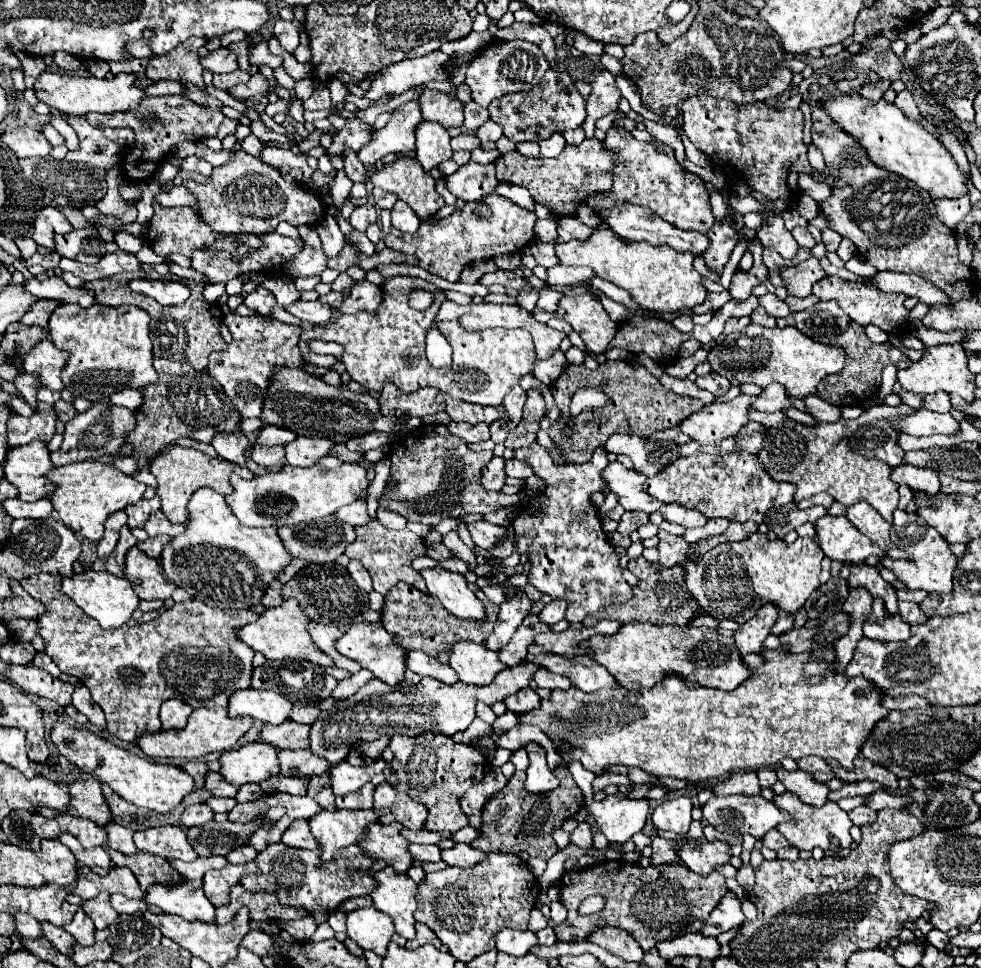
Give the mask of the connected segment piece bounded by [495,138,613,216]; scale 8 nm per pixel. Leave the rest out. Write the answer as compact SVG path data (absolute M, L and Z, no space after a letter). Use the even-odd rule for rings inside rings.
M589 138L583 144L569 144L557 158L525 158L519 152L507 152L495 160L495 166L499 182L525 186L535 202L557 216L577 216L585 196L607 192L613 182L613 156L609 156L605 142L597 138Z

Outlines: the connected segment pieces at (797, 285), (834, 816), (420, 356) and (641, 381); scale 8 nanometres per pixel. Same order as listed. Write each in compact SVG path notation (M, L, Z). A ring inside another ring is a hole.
M807 258L805 262L789 268L781 268L781 278L787 282L787 292L797 298L807 298L811 286L825 276L817 258Z
M783 792L783 794L777 794L773 798L773 802L783 808L785 812L789 812L791 820L785 822L785 824L779 824L777 830L787 838L787 842L791 846L795 846L797 850L813 850L815 846L823 848L823 850L829 850L831 848L831 838L835 838L839 842L841 848L849 848L849 844L853 842L851 836L849 836L849 828L853 826L853 822L849 822L849 816L847 812L843 812L837 802L829 802L829 804L823 804L821 808L813 808L813 806L807 806L803 804L793 792Z
M393 276L393 278L383 280L381 292L383 292L383 302L375 312L361 310L351 316L339 316L337 320L325 326L303 330L301 340L299 340L301 356L307 362L323 366L323 368L329 368L337 360L341 360L345 364L345 370L351 374L351 378L371 392L381 392L381 386L385 382L393 382L403 392L415 392L423 386L433 386L457 400L465 400L465 402L481 404L481 406L499 406L505 394L521 380L521 376L533 370L535 346L529 332L519 330L519 328L517 330L507 330L507 328L489 330L487 328L481 332L469 332L461 328L461 324L453 324L453 322L437 324L453 348L453 362L445 368L433 368L425 356L425 336L441 304L447 300L443 290L421 278ZM413 288L425 288L435 294L435 302L429 310L419 312L407 304L409 292ZM311 338L343 344L345 352L339 358L313 354L307 348L307 342Z
M619 360L619 362L605 362L597 370L589 370L583 364L573 366L569 364L563 374L551 384L551 394L555 398L555 404L561 412L561 416L551 424L549 436L553 444L561 450L563 460L567 464L581 464L587 462L595 448L603 446L605 440L611 434L637 434L641 438L649 438L657 430L679 426L687 416L703 408L701 400L679 396L675 392L667 392L659 380L645 370L643 364L637 364L633 360ZM579 388L597 388L609 396L607 406L597 408L593 412L583 412L577 418L577 426L573 426L571 438L563 436L563 428L569 422L567 408L571 402L571 396Z

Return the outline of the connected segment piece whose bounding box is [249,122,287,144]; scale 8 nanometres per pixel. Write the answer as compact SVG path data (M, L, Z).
M251 122L249 124L251 132L263 142L263 144L273 144L273 142L287 142L287 138L283 134L277 134L273 132L271 128L267 128L263 122Z

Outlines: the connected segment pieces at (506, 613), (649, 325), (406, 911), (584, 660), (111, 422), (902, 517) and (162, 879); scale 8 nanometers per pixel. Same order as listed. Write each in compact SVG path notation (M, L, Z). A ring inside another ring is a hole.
M515 592L513 598L503 602L499 606L499 616L497 616L495 628L493 628L491 636L485 640L485 648L501 650L511 640L511 636L515 634L515 630L523 622L523 618L529 614L529 608L531 608L531 602L523 592Z
M635 316L619 324L617 336L609 348L625 348L629 352L645 352L659 364L669 364L677 358L679 344L685 342L689 334L679 332L673 324L661 318Z
M389 866L375 872L373 880L377 880L377 886L371 892L373 906L393 918L397 934L401 934L407 940L413 938L415 936L413 912L417 910L417 902L415 902L417 884L409 878L409 874L397 874Z
M529 654L525 660L541 666L541 668L547 668L555 674L567 676L571 680L571 684L581 688L583 692L595 692L599 688L617 688L617 682L613 680L613 676L605 668L599 668L587 656L559 658L559 656L551 656L551 654L539 654L539 656Z
M95 404L91 410L77 414L73 420L67 422L65 434L63 434L63 444L57 452L51 452L53 466L65 466L73 462L83 462L91 456L111 456L117 454L121 444L125 442L127 432L133 430L135 412L129 408L121 408L115 404Z
M895 510L893 514L893 528L891 528L891 540L909 554L909 558L892 559L888 556L880 557L883 567L891 570L895 578L907 588L907 590L925 590L925 592L949 592L951 590L951 578L953 568L957 566L957 556L951 554L949 544L937 534L935 528L927 526L917 514L907 514L905 510Z
M105 848L105 850L111 856L111 862L115 866L127 866L133 872L133 876L137 878L137 882L141 884L143 890L147 890L155 882L177 884L179 880L183 880L165 858L159 858L149 852L141 852L141 850L137 850L135 854L129 854L129 856L115 852L111 848Z

